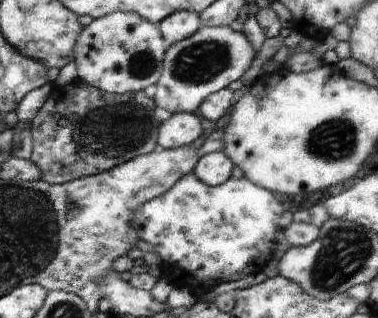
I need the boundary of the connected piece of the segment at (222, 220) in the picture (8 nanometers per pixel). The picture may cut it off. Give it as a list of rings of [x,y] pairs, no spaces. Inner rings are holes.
[[[191,172],[177,180],[169,192],[137,208],[129,228],[157,254],[165,280],[205,296],[223,282],[241,280],[265,268],[271,258],[273,234],[281,212],[283,208],[273,194],[253,186],[247,178],[207,186]]]

